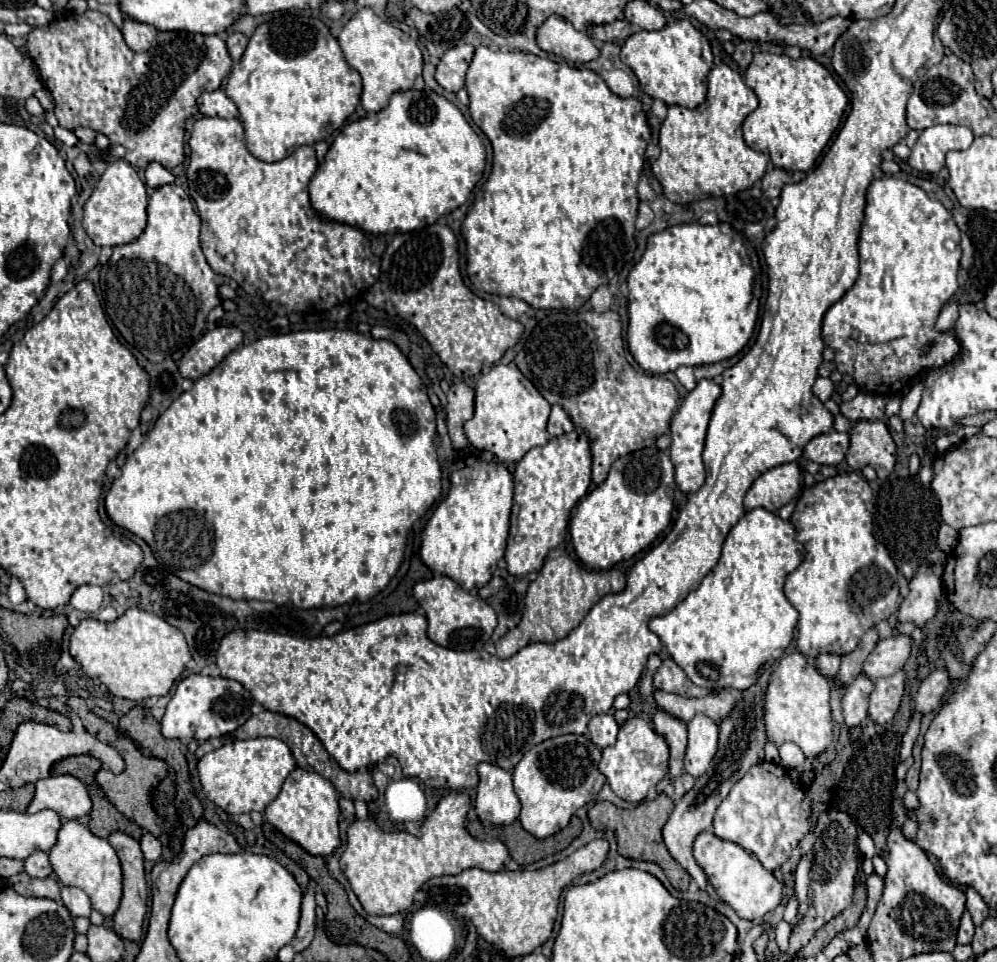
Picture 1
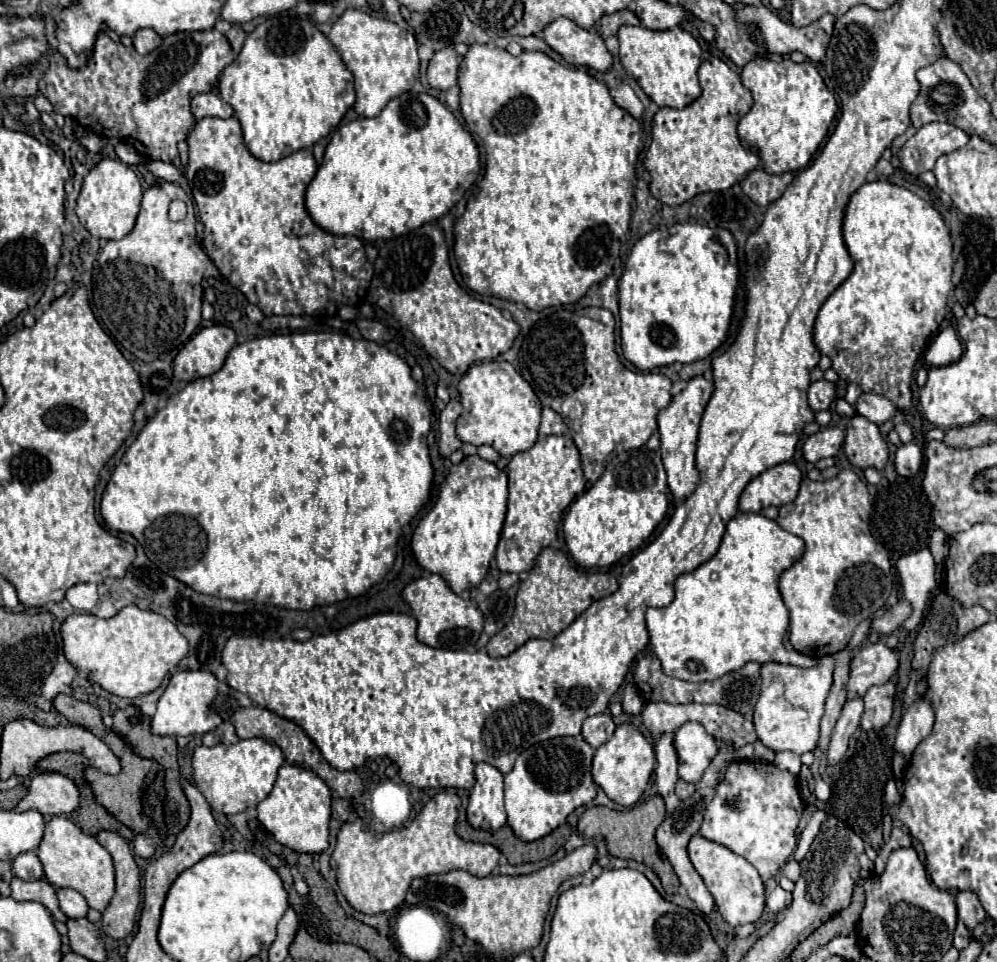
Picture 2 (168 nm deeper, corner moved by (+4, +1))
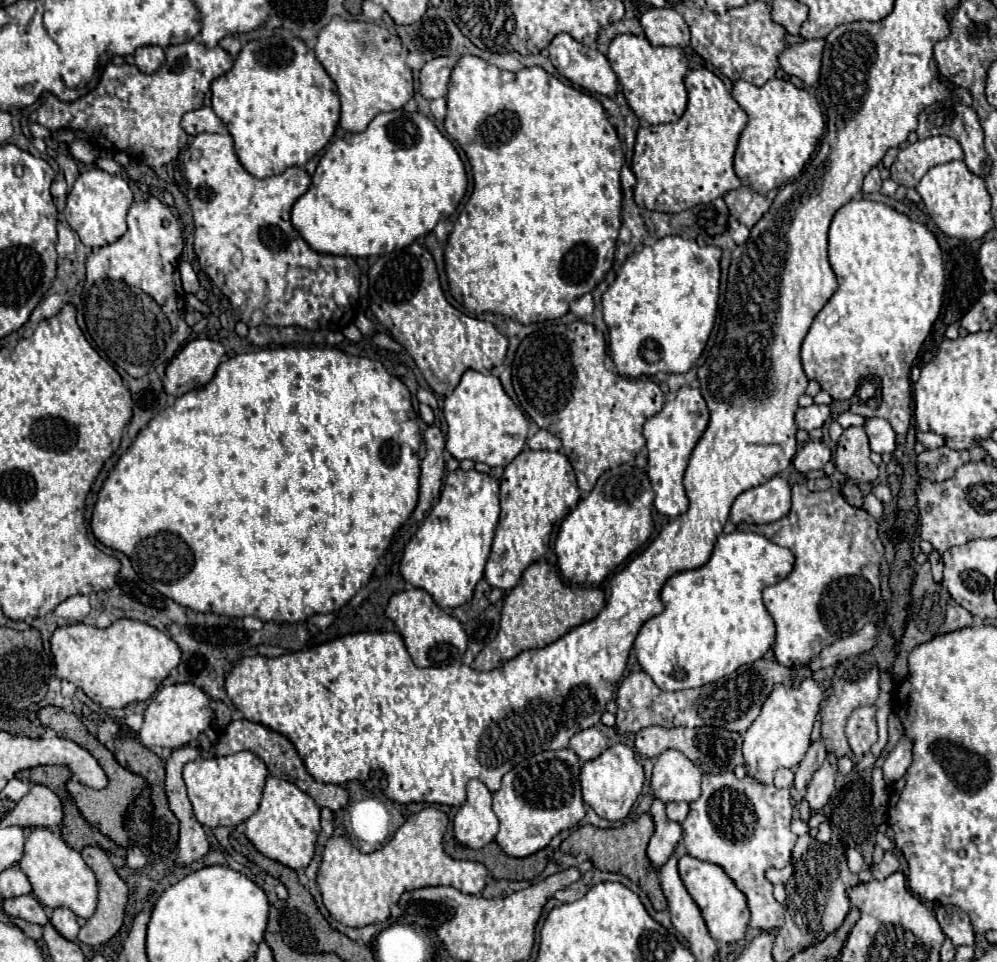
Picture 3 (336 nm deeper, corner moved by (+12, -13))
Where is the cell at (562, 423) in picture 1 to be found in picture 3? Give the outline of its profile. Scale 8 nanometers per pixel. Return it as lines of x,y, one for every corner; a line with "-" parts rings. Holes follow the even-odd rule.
537,430
527,444
531,450
561,450
561,440
547,430

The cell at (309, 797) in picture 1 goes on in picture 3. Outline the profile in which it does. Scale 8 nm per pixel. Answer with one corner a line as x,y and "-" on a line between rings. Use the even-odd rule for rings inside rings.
269,776
263,788
263,798
257,812
245,822
245,836
251,844
271,860
281,862
293,870
307,868
315,852
315,840
319,834
319,806
315,800
301,792
293,782

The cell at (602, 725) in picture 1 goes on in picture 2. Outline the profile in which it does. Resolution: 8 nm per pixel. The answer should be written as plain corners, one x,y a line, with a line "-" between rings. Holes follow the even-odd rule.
597,714
597,716
589,716
585,722
583,722
583,738
593,746
593,748
599,748
601,744
605,744
615,732
615,724
613,724
613,718
609,714

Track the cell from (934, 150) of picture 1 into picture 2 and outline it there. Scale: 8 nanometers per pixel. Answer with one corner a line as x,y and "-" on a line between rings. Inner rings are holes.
931,122
919,128
917,134
905,142
897,156
907,174
919,176
925,170
933,170
935,160
941,154
953,152
967,142
969,136
961,128
949,122

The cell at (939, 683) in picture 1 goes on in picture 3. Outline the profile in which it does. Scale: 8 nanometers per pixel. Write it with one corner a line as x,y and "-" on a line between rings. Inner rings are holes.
903,736
899,740
899,744
893,748
893,752
885,758
883,776
885,776
887,784
897,782
907,772
907,768
911,766
911,756
913,756
911,754
911,742

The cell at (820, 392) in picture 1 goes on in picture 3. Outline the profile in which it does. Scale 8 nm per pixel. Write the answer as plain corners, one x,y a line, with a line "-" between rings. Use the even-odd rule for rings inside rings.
807,406
807,408
799,408
795,414
795,424
803,430
815,430
821,428
825,424
825,420
829,418
829,406

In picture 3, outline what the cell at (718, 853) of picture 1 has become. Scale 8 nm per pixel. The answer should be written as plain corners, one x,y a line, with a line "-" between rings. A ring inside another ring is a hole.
685,854
679,858
679,876
681,876
687,892
699,906
703,920
707,924
709,936
713,940
737,942
737,940
745,938
745,930
747,930
747,922
749,922
747,900
745,900
743,892
733,884
733,880
723,872
721,866
703,862
703,860
697,860
697,858

